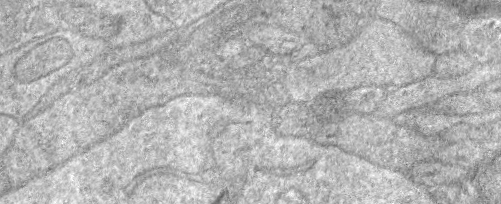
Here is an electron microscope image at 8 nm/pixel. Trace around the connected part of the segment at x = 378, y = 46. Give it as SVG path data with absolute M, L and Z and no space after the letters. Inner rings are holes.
M374 17L345 45L322 50L320 53L300 61L287 62L284 66L284 77L281 82L291 102L310 103L326 92L346 93L351 89L367 85L396 88L424 79L433 74L436 56L397 24L383 18Z

